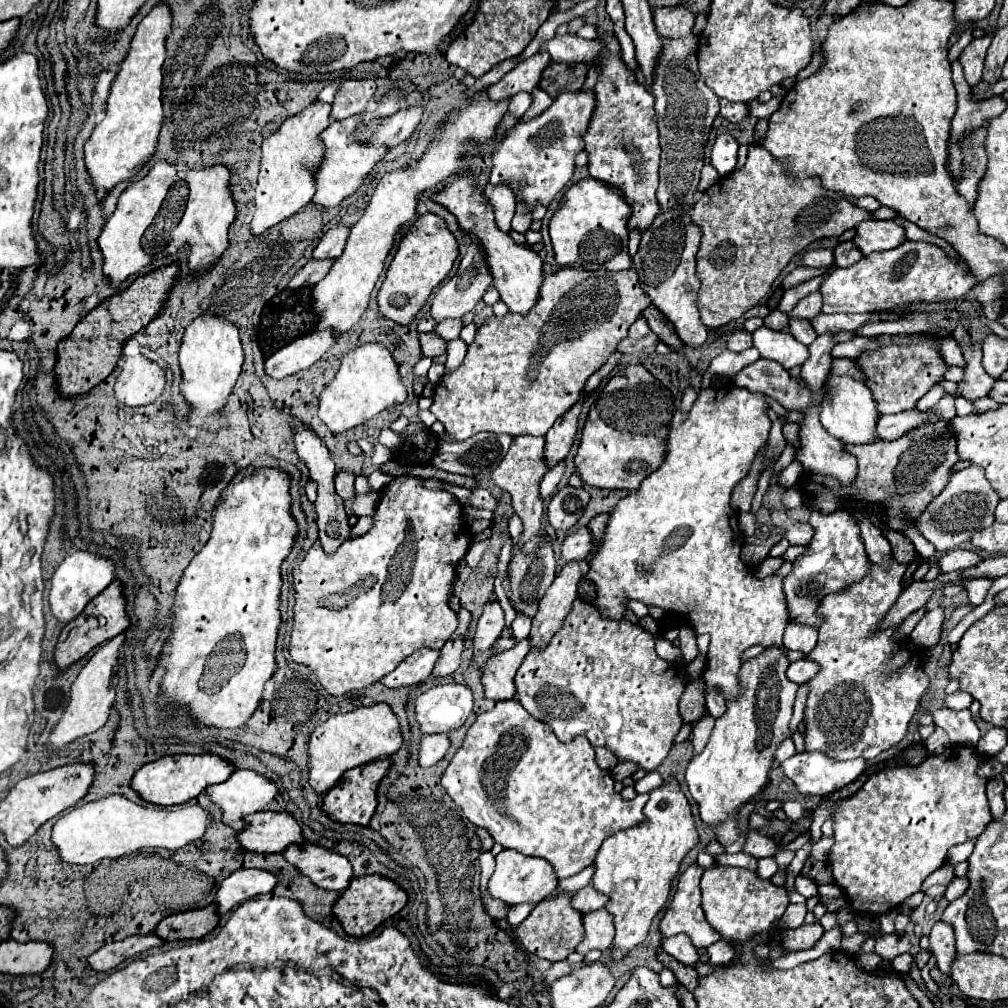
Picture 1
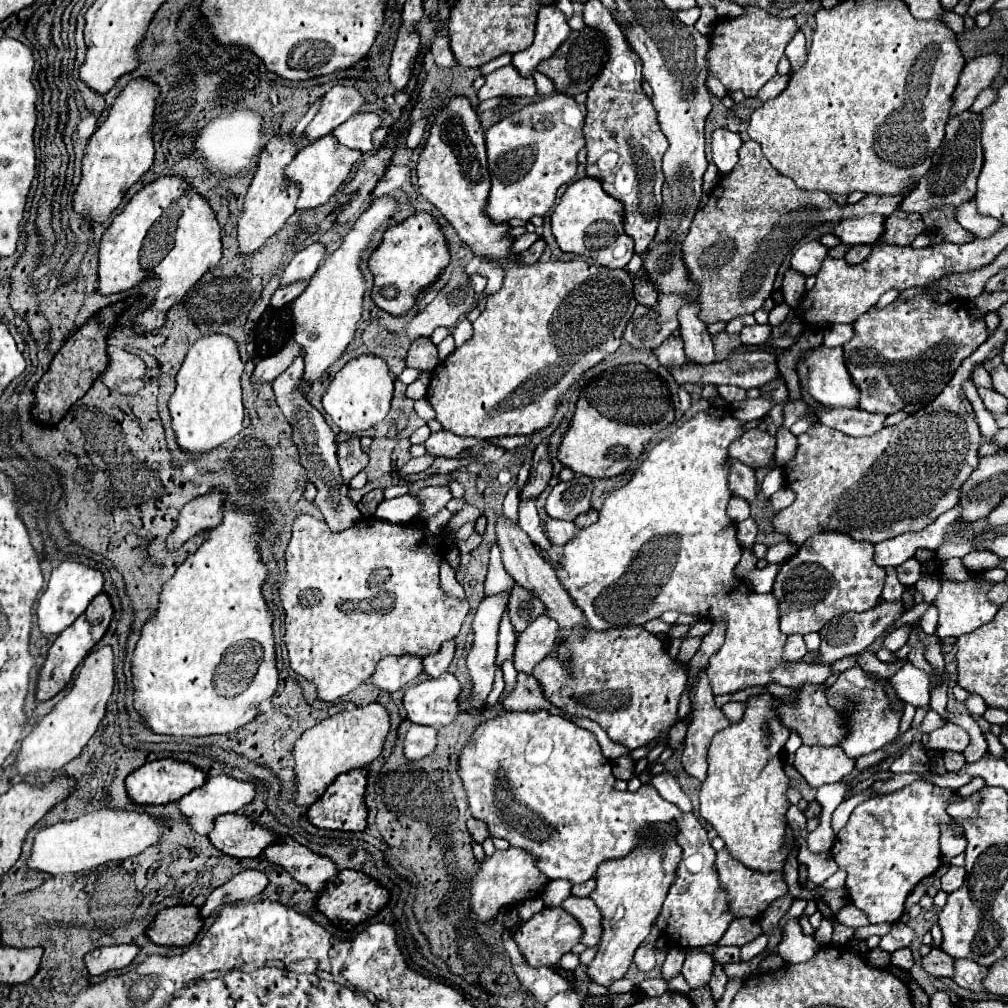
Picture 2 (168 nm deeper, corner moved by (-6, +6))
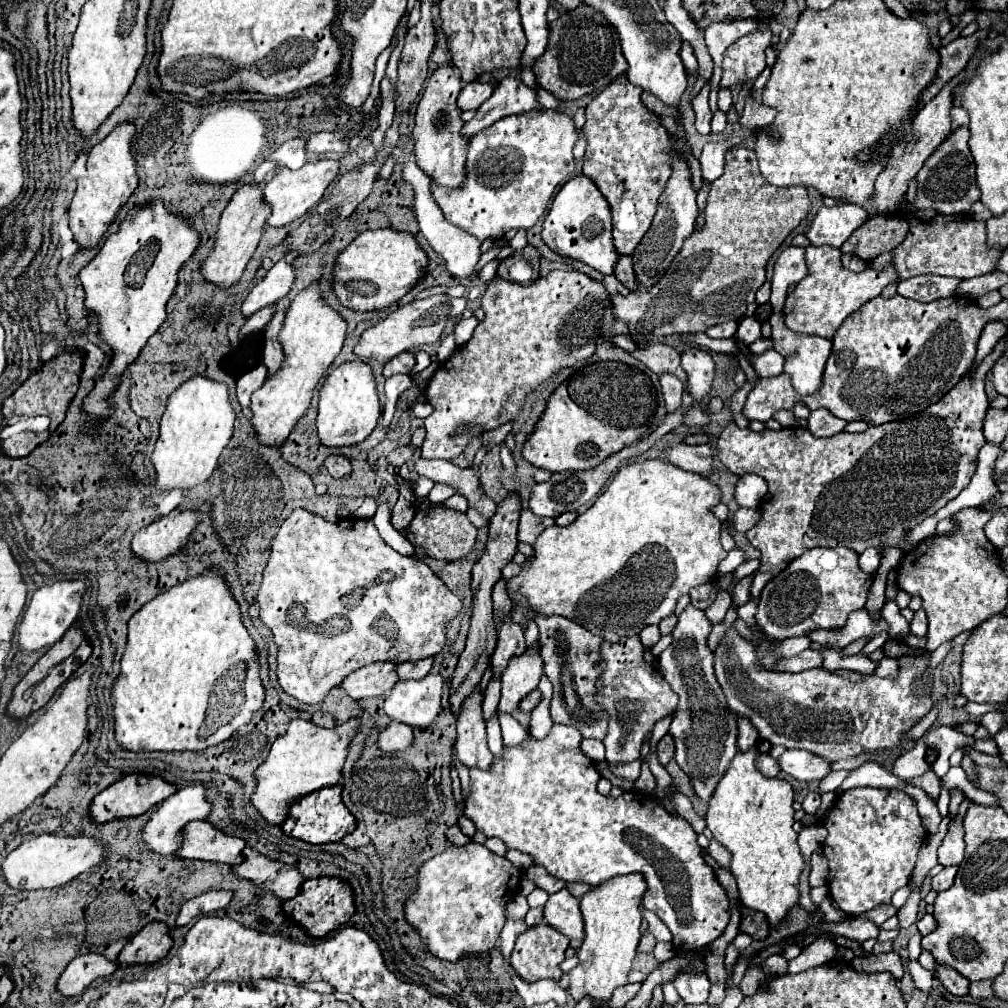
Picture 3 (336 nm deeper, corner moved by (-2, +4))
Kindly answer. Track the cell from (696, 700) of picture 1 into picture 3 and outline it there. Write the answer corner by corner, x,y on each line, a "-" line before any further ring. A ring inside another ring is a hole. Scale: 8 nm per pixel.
666,735
658,741
656,745
656,755
658,755
658,761
662,767
666,767
666,763
674,757
674,739
672,735

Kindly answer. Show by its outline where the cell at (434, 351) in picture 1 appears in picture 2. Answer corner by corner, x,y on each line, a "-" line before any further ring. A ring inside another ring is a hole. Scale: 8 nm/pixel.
420,337
412,341
406,365
416,369
434,369
438,365
438,349
430,337

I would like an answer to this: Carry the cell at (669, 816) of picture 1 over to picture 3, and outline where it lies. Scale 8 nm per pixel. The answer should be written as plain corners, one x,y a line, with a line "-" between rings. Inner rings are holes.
620,875
606,881
600,887
594,887
580,899
580,911
584,917
584,939
578,949
578,965
568,971
570,987
568,993
574,1001
590,997
594,1007
610,1001
612,991
628,983
628,973
636,955
640,941
640,903
646,891
646,881
642,875

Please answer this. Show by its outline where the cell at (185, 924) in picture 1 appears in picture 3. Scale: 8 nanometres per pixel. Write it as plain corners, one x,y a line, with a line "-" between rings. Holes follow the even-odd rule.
160,921
148,923
138,935
134,935
118,955
118,967
150,965
166,957
172,947
168,927

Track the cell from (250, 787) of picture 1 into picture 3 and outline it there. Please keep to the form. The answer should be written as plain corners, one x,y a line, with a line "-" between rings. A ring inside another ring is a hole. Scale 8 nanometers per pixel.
188,785
180,791
176,791
174,795
170,795
168,799
164,799
140,831
140,839
146,843
146,847
158,855
172,855
174,849
180,845
178,831
186,823
190,823
194,819
206,819
210,815
210,803
206,801
204,795
206,795
206,789
202,785

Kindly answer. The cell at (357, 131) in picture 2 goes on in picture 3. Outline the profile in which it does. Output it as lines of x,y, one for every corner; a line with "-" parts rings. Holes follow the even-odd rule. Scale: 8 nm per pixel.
312,133
306,141
306,153
324,153
324,151
348,151
348,143
342,133

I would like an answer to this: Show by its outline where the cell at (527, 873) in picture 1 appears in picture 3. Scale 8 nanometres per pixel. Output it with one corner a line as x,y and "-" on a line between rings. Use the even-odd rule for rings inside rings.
462,845
462,847
448,847
444,853
428,859
418,867
418,883
412,895
404,901
404,917
406,921
418,931
420,939
424,941
424,947
428,953
432,953
438,959
456,963
464,955
472,953
486,953
494,949
498,943
500,931
506,923
506,905
516,893
520,883
522,871
516,869
506,857
494,855
484,845

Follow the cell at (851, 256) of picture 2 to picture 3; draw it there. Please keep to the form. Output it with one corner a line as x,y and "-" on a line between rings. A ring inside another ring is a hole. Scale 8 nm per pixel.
848,253
842,255
842,265
844,265
846,269
850,269
850,271
864,271
864,269
866,269
866,261
862,261
862,259
856,257
856,255
848,255

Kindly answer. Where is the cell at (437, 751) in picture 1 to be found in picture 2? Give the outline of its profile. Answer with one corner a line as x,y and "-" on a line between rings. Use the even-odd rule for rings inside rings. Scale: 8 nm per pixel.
412,725
404,739
404,755
410,761
416,761
420,757
426,757
436,749
436,729
424,727
424,725

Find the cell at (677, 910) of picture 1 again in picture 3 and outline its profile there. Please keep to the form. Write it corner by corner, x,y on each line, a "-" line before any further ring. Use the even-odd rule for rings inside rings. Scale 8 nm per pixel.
554,725
542,741
528,735
520,747
506,747
504,759
494,759
490,771
470,771
470,797
464,815
474,821
486,837
502,839
510,849
518,849
534,857
536,865
548,869
562,881
582,881
592,887
606,883
616,875
640,873
646,881
642,905
656,913
672,933
676,951
704,949
718,939
730,921
730,899
716,881
712,867
702,859
694,829
678,815
670,815
654,795
630,791
628,797
604,797
596,791
600,775
594,763
580,751
580,733
570,725

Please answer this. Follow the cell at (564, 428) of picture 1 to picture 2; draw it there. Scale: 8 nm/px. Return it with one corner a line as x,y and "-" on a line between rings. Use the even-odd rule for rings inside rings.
542,439
542,443
534,451
534,465
530,469
530,479
520,497
526,499
540,495
548,487
550,479
552,479
552,461
548,451
548,439

